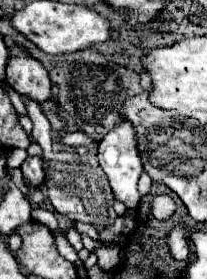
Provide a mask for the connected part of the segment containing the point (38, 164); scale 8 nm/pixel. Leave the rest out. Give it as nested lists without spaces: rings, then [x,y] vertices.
[[[29,156],[23,166],[23,182],[31,188],[41,188],[43,186],[43,160],[39,156]]]

